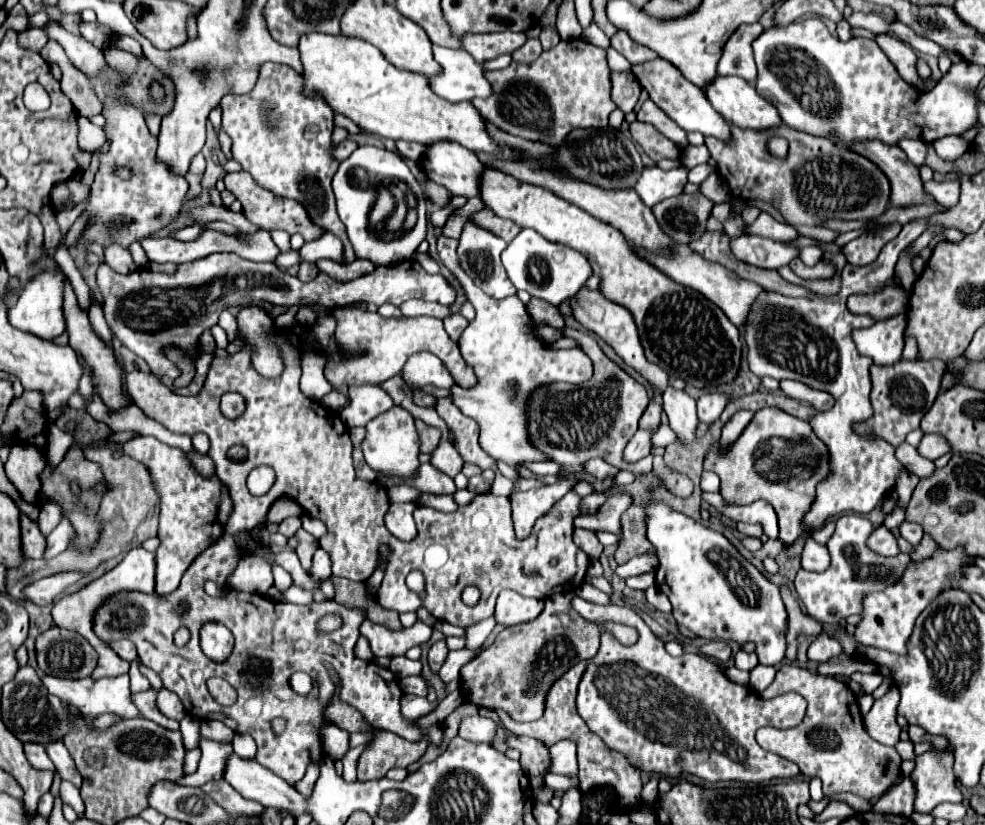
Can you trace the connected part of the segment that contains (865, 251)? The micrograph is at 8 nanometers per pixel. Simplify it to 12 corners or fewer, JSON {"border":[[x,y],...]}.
{"border":[[888,224],[880,234],[860,236],[844,246],[850,264],[876,260],[882,246],[896,238],[900,224]]}

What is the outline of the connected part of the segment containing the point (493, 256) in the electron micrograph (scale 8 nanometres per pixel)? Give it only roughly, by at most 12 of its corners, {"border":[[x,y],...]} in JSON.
{"border":[[472,222],[460,236],[464,272],[492,298],[516,288],[500,254],[506,242]]}

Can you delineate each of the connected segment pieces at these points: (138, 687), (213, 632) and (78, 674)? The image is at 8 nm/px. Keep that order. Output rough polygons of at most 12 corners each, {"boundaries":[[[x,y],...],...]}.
{"boundaries":[[[138,658],[130,662],[130,692],[152,688],[140,674]],[[222,624],[200,630],[202,652],[216,662],[230,658],[234,638]],[[72,630],[36,638],[38,666],[58,678],[86,678],[96,650]]]}

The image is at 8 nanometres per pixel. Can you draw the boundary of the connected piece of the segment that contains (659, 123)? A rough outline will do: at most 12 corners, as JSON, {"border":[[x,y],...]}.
{"border":[[652,100],[638,110],[638,120],[652,122],[680,150],[688,146],[680,130]]}

